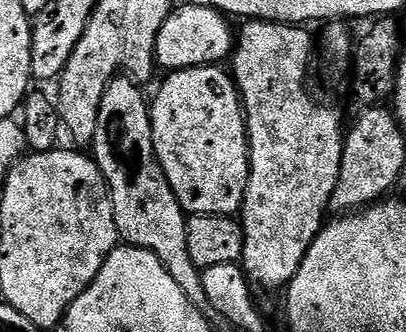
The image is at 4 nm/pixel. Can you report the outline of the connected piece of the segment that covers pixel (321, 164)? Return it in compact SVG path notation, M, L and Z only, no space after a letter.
M257 20L243 21L241 26L232 51L232 77L246 116L250 171L240 211L244 236L240 265L255 287L281 291L296 276L306 249L324 225L340 172L344 125L341 116L328 103L317 102L306 87L310 58L312 62L316 54L309 29Z

